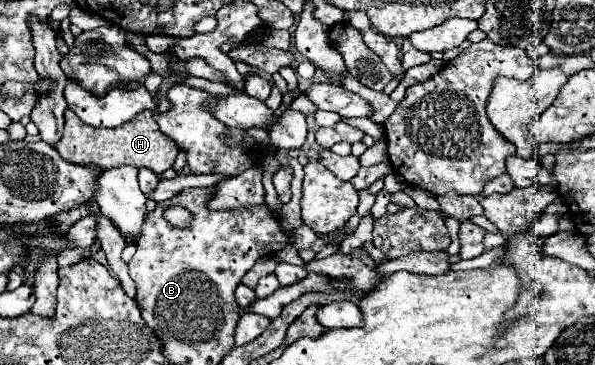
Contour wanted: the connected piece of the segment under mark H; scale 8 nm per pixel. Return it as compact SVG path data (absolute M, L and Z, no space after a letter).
M66 111L66 125L64 125L64 135L60 143L56 145L56 151L60 153L62 159L78 165L88 165L88 167L120 167L120 165L132 165L132 167L148 167L154 173L162 175L166 169L170 169L176 161L176 155L180 147L166 137L152 111L140 111L132 121L112 127L112 129L100 129L100 127L90 127L82 123L76 113Z

